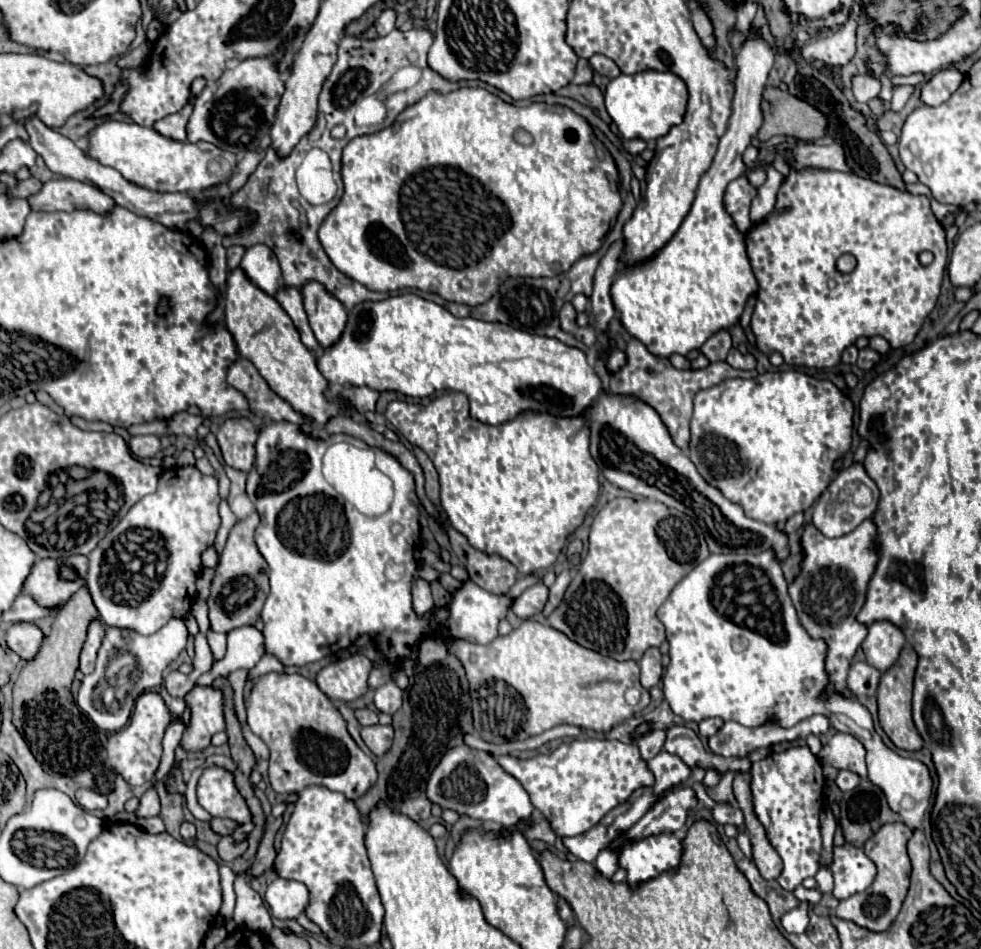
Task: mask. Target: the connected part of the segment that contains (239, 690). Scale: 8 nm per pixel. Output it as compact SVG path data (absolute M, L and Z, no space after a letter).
M235 670L227 676L227 680L231 682L233 690L235 690L235 710L239 716L239 722L245 722L245 704L243 704L243 686L247 680L247 670Z

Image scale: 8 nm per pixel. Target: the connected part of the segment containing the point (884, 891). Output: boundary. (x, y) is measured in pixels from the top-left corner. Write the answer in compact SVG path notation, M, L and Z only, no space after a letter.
M893 822L893 824L885 824L881 826L863 846L865 854L873 860L873 864L877 866L877 876L873 880L873 884L859 894L849 896L847 900L841 900L835 916L843 918L843 920L851 920L867 930L873 932L883 932L891 926L891 922L895 920L895 916L899 914L899 908L905 900L907 888L909 888L909 872L911 872L911 862L907 856L907 840L911 838L911 828L907 828L907 824L903 822Z

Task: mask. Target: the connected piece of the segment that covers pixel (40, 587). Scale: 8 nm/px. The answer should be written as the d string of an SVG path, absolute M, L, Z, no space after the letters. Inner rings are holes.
M71 556L71 558L61 558L61 560L51 560L51 558L37 560L35 568L31 570L31 576L25 580L23 594L33 596L43 606L53 606L57 602L69 600L79 588L85 586L87 566L89 566L87 556ZM61 564L75 568L77 578L75 580L61 578L59 574Z

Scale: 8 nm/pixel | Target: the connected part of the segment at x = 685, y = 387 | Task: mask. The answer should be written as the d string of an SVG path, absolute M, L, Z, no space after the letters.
M633 338L627 344L625 352L627 352L627 364L619 372L611 374L611 392L617 396L639 398L645 404L649 404L661 416L675 446L681 450L687 450L689 446L689 422L691 422L691 412L693 412L693 396L699 390L711 388L729 378L755 378L757 376L757 370L737 370L737 368L731 368L727 362L713 362L703 370L691 370L691 368L677 370L671 366L667 358L651 354L647 346L637 338Z

